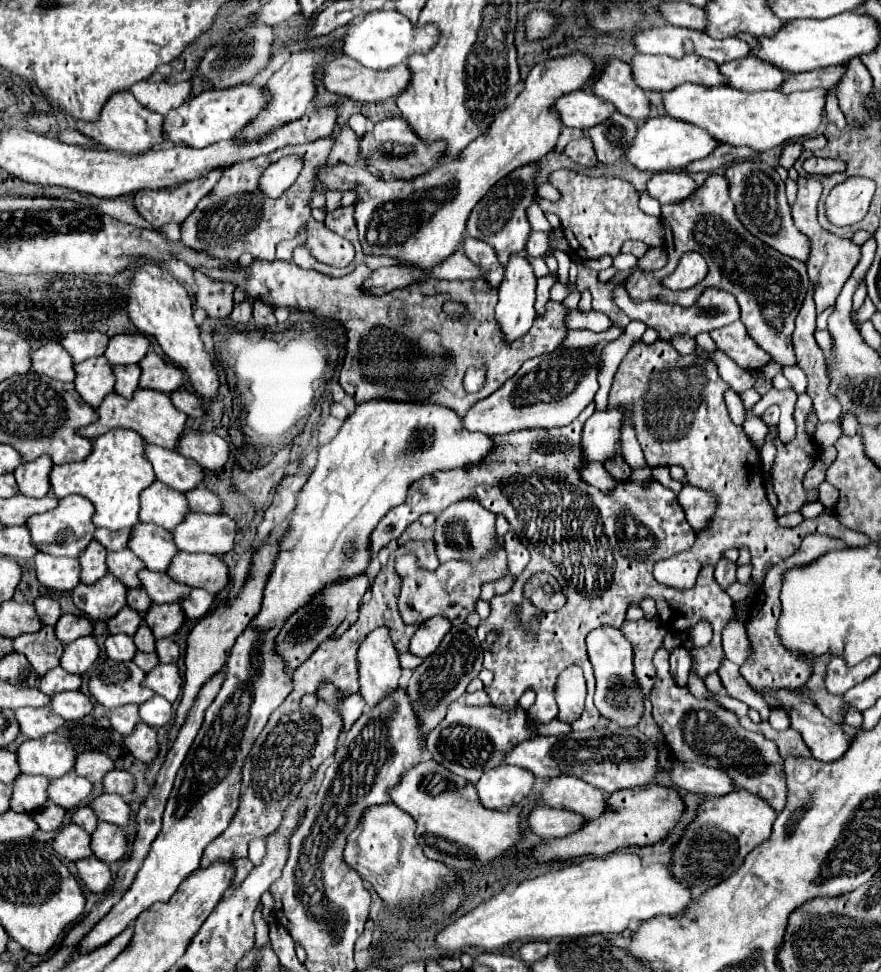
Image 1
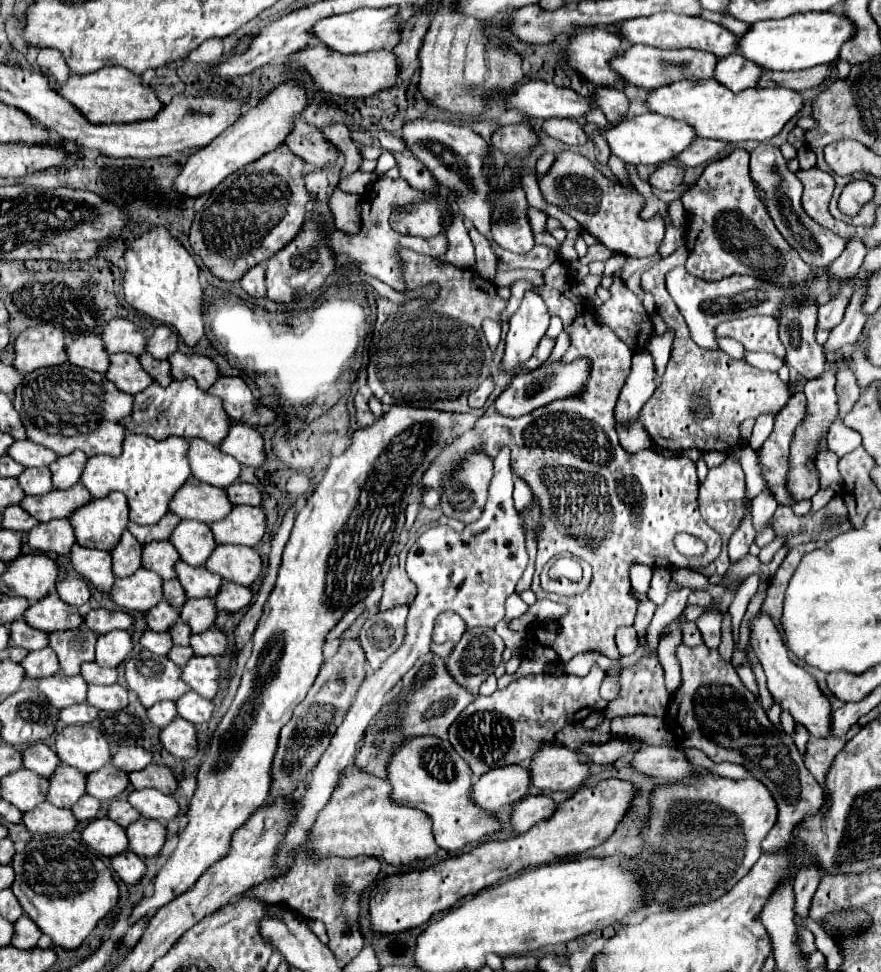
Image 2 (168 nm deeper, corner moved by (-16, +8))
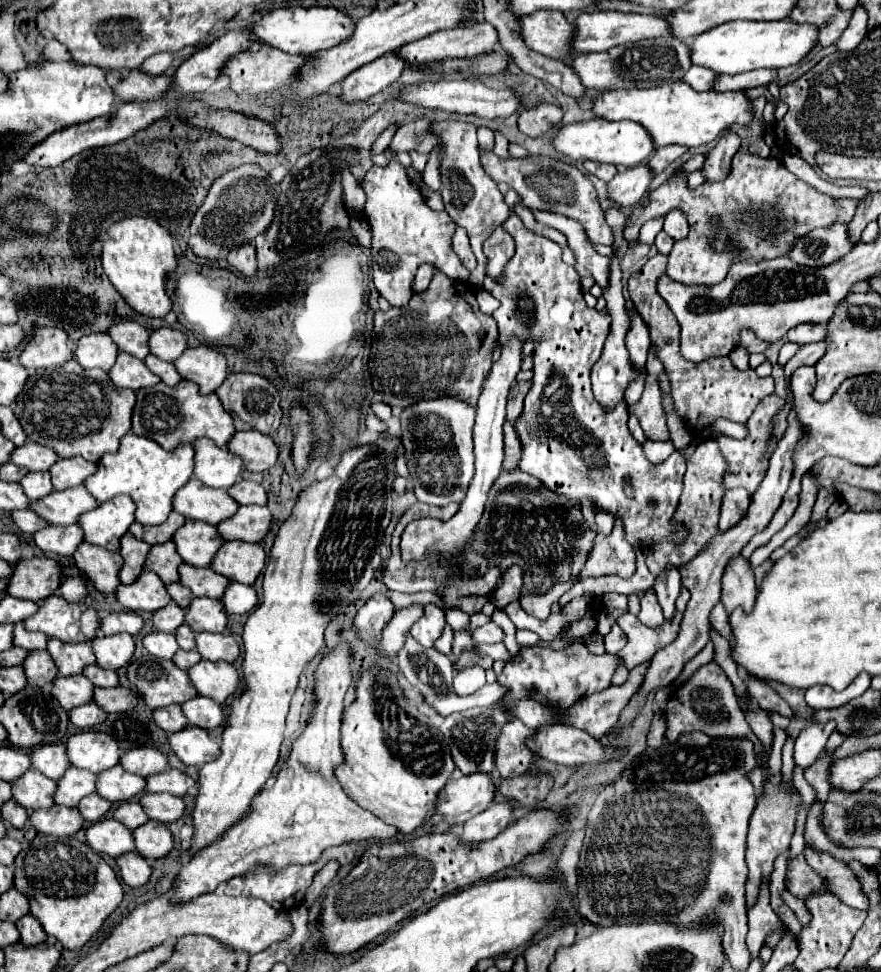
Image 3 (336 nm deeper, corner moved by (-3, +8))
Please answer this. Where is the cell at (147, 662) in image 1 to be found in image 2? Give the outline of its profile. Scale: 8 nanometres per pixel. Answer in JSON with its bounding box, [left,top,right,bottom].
[168,645,192,667]

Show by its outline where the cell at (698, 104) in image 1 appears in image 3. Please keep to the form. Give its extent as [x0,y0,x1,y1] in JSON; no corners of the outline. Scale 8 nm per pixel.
[593,83,753,147]

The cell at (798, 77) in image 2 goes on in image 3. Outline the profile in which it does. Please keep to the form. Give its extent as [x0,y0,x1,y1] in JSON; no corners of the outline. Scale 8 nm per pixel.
[713,69,775,91]

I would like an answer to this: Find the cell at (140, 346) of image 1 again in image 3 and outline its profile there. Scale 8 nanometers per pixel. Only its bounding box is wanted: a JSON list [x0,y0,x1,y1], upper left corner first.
[149,327,187,361]

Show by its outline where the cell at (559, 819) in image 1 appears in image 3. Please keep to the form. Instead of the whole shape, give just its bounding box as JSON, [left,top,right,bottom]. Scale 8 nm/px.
[459,801,513,843]

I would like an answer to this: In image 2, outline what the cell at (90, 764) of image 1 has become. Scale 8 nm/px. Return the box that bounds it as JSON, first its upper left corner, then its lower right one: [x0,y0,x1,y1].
[112,745,152,773]

